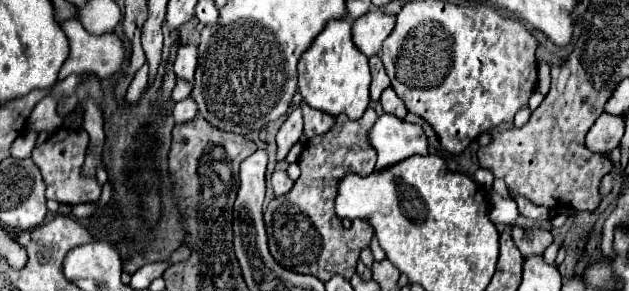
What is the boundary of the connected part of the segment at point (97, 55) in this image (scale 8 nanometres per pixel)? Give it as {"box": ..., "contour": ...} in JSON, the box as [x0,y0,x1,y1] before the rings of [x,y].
{"box":[60,19,126,79],"contour":[[[68,19],[62,23],[64,33],[68,33],[70,41],[70,55],[64,61],[64,67],[60,69],[60,79],[72,75],[72,73],[94,73],[102,79],[108,79],[122,71],[126,63],[126,45],[116,33],[104,33],[104,35],[92,35],[88,33],[78,19]]]}

